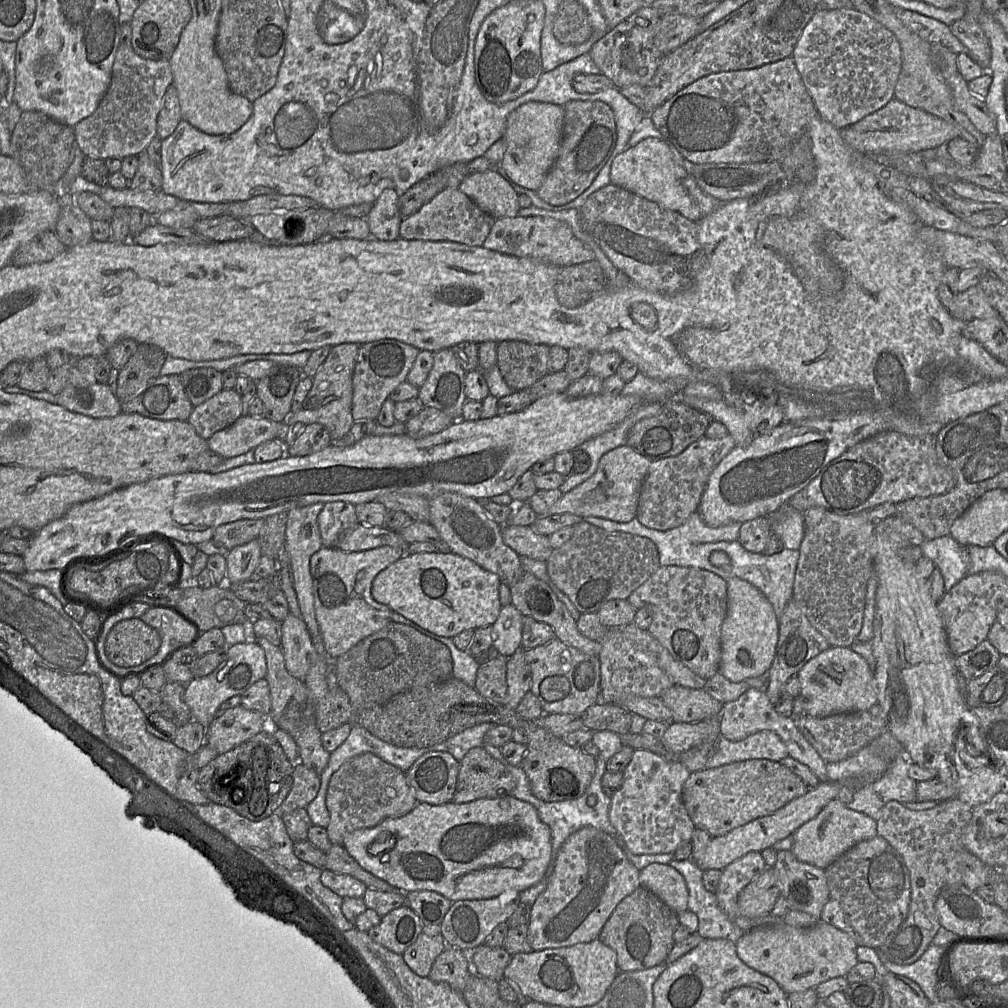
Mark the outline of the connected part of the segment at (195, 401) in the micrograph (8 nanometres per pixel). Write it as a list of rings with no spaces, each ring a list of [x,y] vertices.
[[[213,368],[190,369],[183,372],[180,379],[194,407],[223,390],[222,372]]]

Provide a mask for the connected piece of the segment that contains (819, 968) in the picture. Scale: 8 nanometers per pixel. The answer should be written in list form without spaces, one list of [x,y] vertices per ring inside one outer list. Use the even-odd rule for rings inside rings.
[[[823,921],[809,928],[786,924],[758,927],[745,932],[735,944],[743,963],[774,979],[787,994],[814,989],[829,979],[845,977],[858,963],[858,944],[844,931]]]

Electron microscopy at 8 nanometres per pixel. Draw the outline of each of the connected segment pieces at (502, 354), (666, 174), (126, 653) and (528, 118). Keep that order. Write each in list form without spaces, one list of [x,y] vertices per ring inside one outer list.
[[[523,341],[497,343],[497,366],[506,384],[514,391],[525,391],[548,374],[550,346]]]
[[[648,137],[618,154],[611,164],[610,184],[622,187],[663,208],[678,212],[689,220],[699,221],[703,217],[700,207],[687,193],[682,180],[676,175],[673,155],[665,140]]]
[[[139,618],[120,621],[105,641],[107,658],[119,667],[135,667],[151,659],[159,650],[158,631]]]
[[[538,101],[522,104],[508,115],[506,130],[502,136],[506,151],[499,165],[521,187],[533,191],[541,187],[559,154],[564,118],[564,107]]]

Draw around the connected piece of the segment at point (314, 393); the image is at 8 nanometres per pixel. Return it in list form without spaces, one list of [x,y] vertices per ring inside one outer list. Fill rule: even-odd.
[[[357,343],[333,346],[316,375],[312,377],[312,387],[301,407],[290,413],[284,422],[288,425],[290,423],[322,424],[329,431],[332,441],[345,436],[355,422],[352,417],[352,378],[360,346]]]

